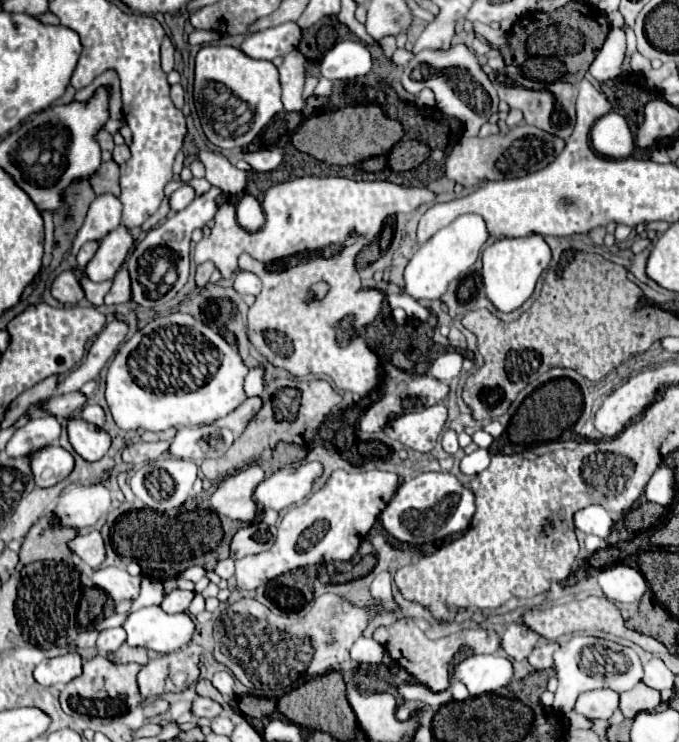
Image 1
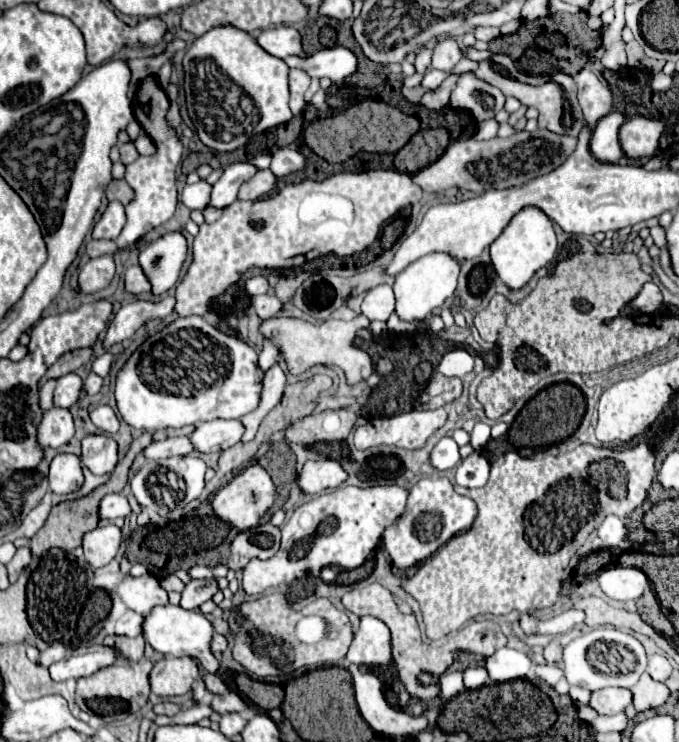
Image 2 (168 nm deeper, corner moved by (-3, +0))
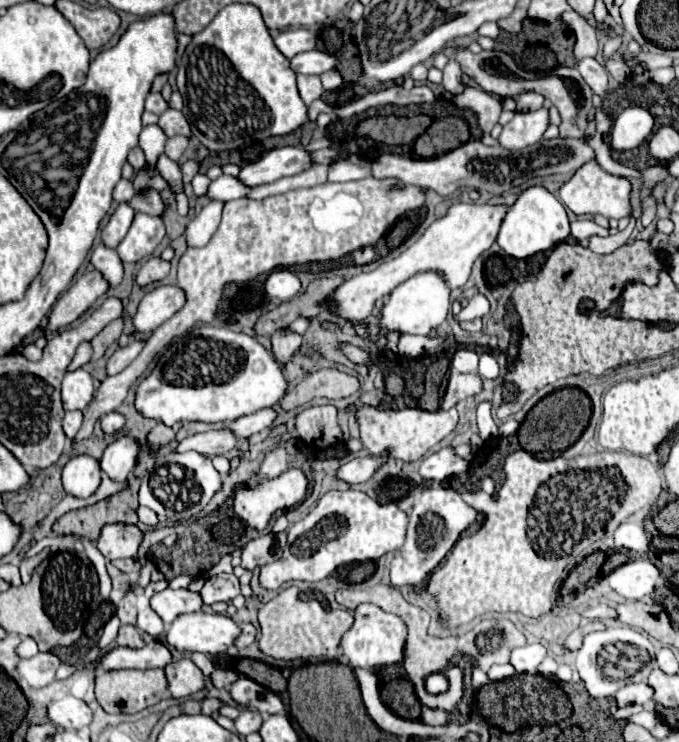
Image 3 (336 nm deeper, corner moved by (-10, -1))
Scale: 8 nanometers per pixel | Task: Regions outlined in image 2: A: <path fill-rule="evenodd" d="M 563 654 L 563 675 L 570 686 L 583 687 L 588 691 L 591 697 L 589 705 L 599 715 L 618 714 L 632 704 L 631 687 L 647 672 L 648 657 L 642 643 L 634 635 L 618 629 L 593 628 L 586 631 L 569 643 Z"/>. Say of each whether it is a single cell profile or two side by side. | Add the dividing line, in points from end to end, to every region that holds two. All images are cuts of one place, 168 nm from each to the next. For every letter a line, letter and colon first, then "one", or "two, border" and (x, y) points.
A: two, border (630, 688), (607, 686), (589, 693)

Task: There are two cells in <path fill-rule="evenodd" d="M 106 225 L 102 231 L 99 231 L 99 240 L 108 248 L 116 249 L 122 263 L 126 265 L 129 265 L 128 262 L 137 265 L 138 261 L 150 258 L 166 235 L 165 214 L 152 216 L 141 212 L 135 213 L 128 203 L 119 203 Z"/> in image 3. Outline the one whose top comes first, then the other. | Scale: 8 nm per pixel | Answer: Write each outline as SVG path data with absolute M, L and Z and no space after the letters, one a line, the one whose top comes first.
M119 203L117 209L111 214L107 226L99 231L99 240L108 248L117 249L117 246L125 238L135 212L128 203Z
M136 212L125 238L116 249L122 263L134 262L137 265L138 261L150 258L164 239L165 229L165 214L152 216Z

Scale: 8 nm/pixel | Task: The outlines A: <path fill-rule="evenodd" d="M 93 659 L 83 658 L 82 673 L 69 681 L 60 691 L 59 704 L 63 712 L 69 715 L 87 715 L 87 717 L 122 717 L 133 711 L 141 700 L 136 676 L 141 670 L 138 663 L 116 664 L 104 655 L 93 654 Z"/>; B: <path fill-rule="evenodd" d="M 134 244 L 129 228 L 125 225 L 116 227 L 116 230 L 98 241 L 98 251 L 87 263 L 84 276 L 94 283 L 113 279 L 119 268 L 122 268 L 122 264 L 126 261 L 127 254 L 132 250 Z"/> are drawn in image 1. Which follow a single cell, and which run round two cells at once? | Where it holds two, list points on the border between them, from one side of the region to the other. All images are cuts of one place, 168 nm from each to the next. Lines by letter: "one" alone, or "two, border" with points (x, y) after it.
A: one
B: one

